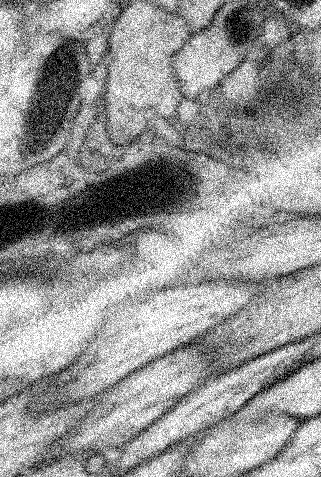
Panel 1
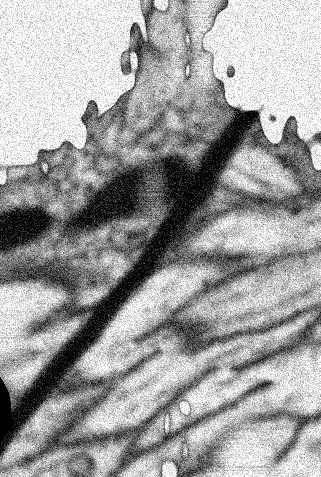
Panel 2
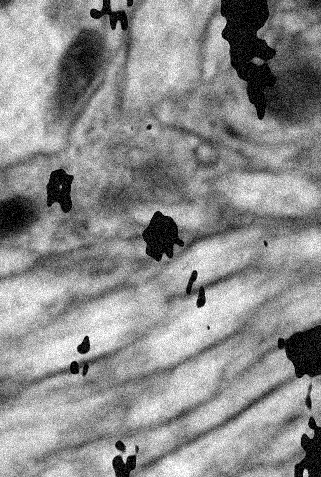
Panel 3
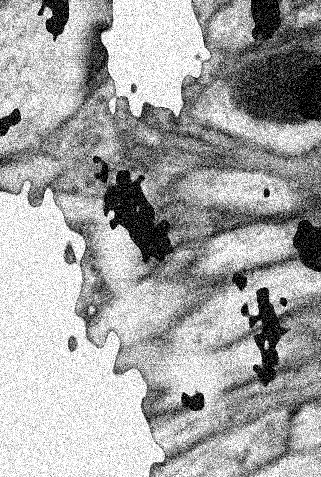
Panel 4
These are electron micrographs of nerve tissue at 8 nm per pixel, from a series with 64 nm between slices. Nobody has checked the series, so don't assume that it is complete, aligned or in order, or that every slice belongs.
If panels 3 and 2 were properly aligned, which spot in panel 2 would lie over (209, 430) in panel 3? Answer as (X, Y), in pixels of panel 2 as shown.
(206, 413)

